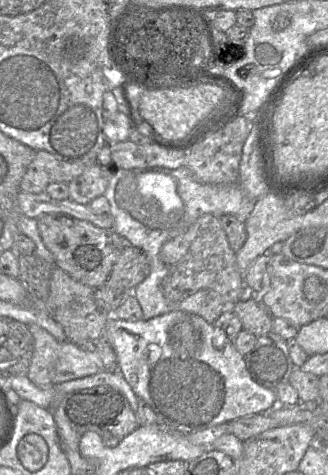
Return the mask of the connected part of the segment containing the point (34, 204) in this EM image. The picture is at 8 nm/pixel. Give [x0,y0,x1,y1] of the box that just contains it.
[17,192,114,230]

